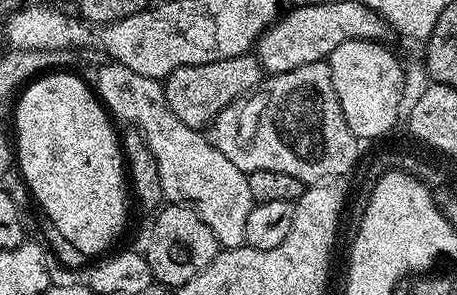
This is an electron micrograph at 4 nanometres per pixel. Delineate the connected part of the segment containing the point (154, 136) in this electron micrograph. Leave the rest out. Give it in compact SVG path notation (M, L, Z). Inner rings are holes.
M108 61L107 66L99 70L99 75L93 81L97 97L104 107L120 123L132 122L134 129L141 132L141 137L147 141L147 146L153 152L157 172L161 172L161 188L164 199L168 203L177 206L192 206L209 224L209 232L219 241L220 247L232 250L245 243L245 224L249 221L249 212L253 205L251 193L249 192L249 180L247 174L233 164L233 160L228 160L226 156L221 156L217 148L208 140L206 133L200 132L196 127L185 124L173 116L173 112L167 106L167 98L163 94L164 83L158 78L141 76L141 72L133 72L133 68L125 68L119 62Z

